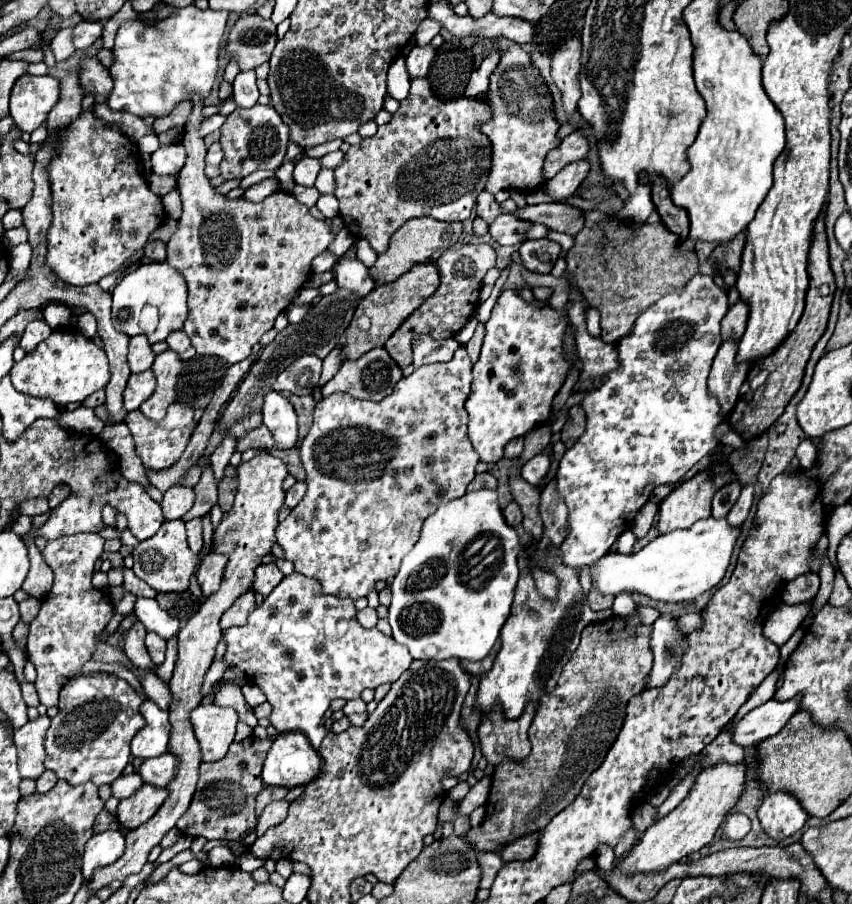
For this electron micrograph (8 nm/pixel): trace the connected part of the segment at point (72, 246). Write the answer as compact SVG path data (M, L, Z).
M82 111L80 117L66 129L58 145L58 157L48 165L52 187L54 219L48 229L48 265L60 279L74 285L98 283L102 277L118 271L124 263L140 251L150 233L164 221L162 199L154 195L138 167L138 147L104 121L94 119L92 111Z

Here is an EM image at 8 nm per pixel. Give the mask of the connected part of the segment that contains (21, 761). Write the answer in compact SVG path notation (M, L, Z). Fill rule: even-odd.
M38 717L36 721L28 721L24 727L14 731L20 775L26 779L38 779L44 773L44 761L46 761L44 737L48 727L50 719Z

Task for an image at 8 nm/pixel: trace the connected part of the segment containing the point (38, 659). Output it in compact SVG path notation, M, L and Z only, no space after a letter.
M76 533L50 541L42 557L54 571L52 591L44 597L38 617L30 623L28 661L36 667L36 691L40 703L54 707L58 703L58 691L72 675L76 675L84 661L94 653L94 645L100 639L100 633L112 619L112 603L106 591L94 589L90 579L94 573L94 561L100 557L104 539L96 533Z

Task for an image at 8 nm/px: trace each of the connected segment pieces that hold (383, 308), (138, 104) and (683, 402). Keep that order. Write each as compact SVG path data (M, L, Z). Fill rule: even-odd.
M426 261L426 263L418 263L414 265L408 273L404 273L400 279L388 283L388 285L380 285L372 291L372 295L364 297L358 307L356 307L356 313L354 313L354 319L352 323L348 325L346 333L344 333L344 351L342 351L342 357L344 359L358 359L360 355L368 353L370 349L374 347L382 347L388 337L404 323L404 319L414 313L440 285L440 271L436 267L434 261ZM360 315L368 315L372 319L372 327L368 333L360 333L358 331L358 325L356 325L356 319Z
M188 5L174 9L170 17L156 23L140 19L124 21L112 49L112 65L108 67L114 81L114 89L106 99L108 107L138 117L166 117L180 101L190 101L194 95L204 101L218 73L218 55L228 15L228 11Z
M696 273L682 289L674 289L650 305L634 323L632 331L618 339L618 369L602 375L602 383L584 395L584 435L566 449L556 473L556 493L568 507L568 537L558 545L566 567L580 569L604 557L620 533L632 525L640 507L658 485L680 481L716 445L714 429L724 421L716 399L706 389L712 359L722 345L720 321L728 313L726 293L712 277Z

